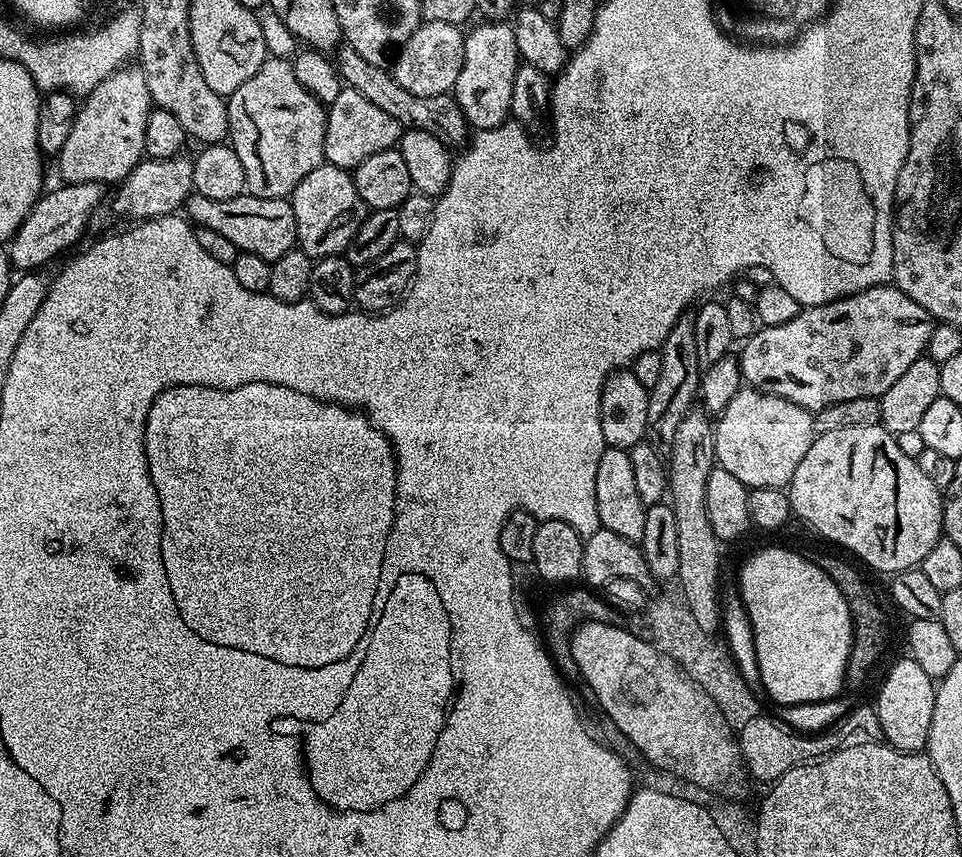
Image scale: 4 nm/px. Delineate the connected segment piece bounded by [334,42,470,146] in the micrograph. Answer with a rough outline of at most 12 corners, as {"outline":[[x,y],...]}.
{"outline":[[345,42],[334,63],[341,81],[447,146],[469,139],[455,95],[412,94],[387,67]]}

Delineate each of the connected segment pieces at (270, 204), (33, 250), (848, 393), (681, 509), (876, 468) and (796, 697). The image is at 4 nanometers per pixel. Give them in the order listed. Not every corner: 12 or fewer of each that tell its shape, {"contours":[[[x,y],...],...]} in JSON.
{"contours":[[[193,194],[193,225],[269,262],[297,247],[284,198]],[[105,189],[45,191],[10,241],[16,270],[75,249]],[[891,283],[760,326],[743,383],[815,414],[881,397],[932,316]],[[709,413],[682,418],[667,453],[679,591],[722,624],[722,542],[706,510],[716,463]],[[881,423],[819,433],[793,513],[887,574],[919,566],[944,498]],[[788,548],[740,568],[758,670],[783,706],[839,697],[850,606]]]}

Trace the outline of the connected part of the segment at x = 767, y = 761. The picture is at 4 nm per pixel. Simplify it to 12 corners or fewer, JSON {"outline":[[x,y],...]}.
{"outline":[[871,703],[824,731],[757,714],[738,730],[743,763],[775,782],[791,768],[884,740]]}

